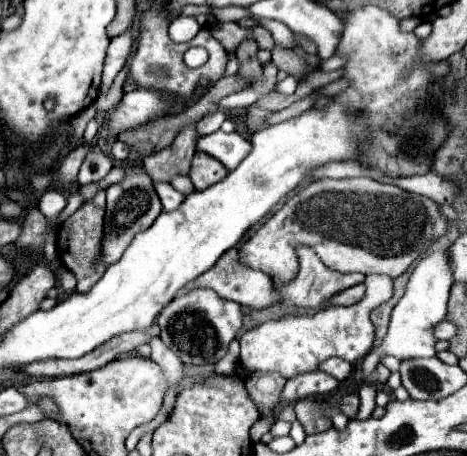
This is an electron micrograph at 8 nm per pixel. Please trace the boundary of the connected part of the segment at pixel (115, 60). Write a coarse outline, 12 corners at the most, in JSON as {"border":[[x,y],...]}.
{"border":[[133,30],[111,40],[101,76],[105,96],[133,48]]}

